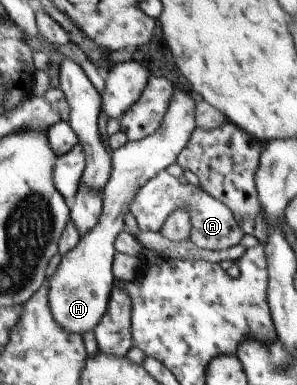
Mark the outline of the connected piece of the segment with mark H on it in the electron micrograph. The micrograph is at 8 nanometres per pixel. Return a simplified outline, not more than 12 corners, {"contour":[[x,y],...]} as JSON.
{"contour":[[196,102],[111,154],[101,219],[46,279],[52,316],[83,337],[114,285],[114,241],[144,184],[177,162]]}

